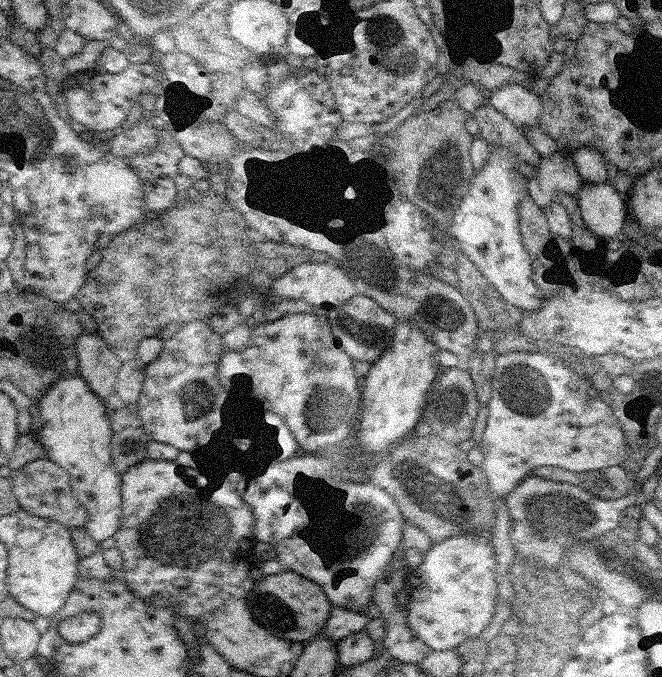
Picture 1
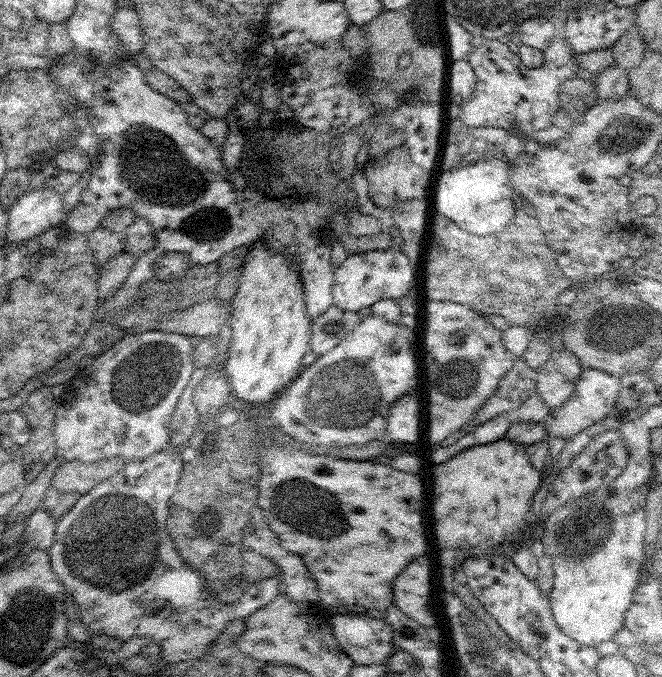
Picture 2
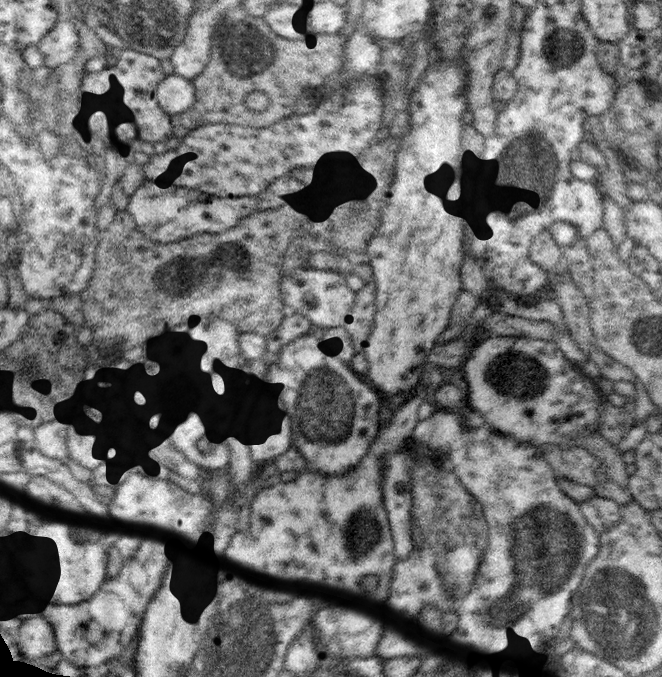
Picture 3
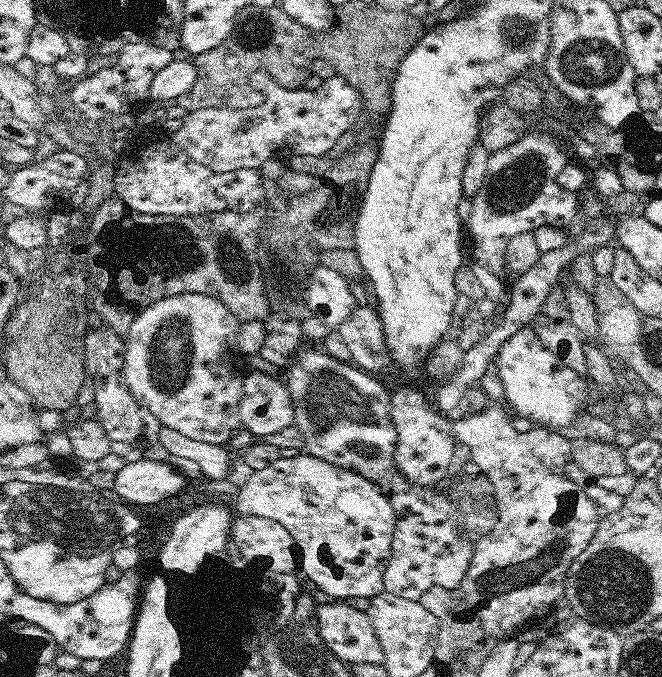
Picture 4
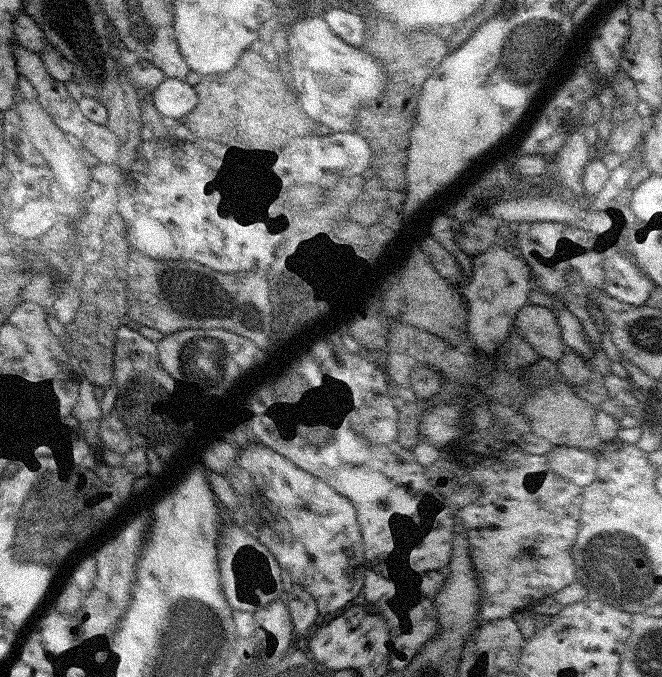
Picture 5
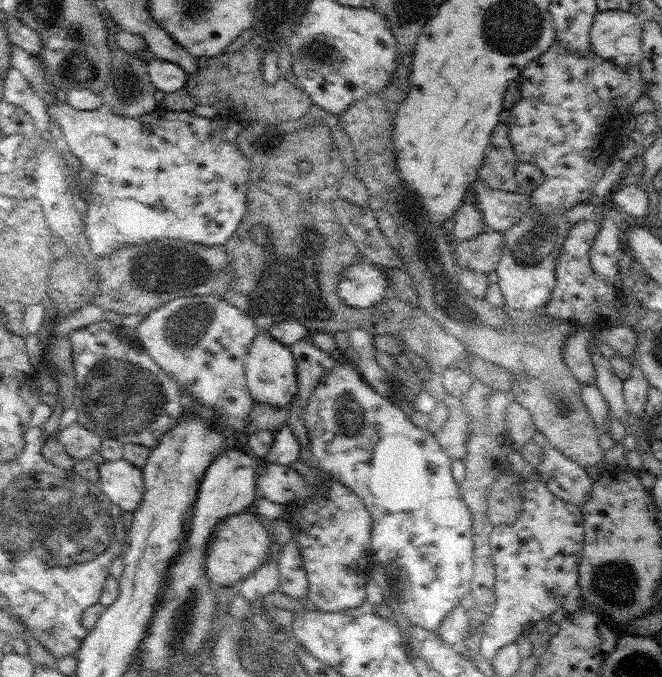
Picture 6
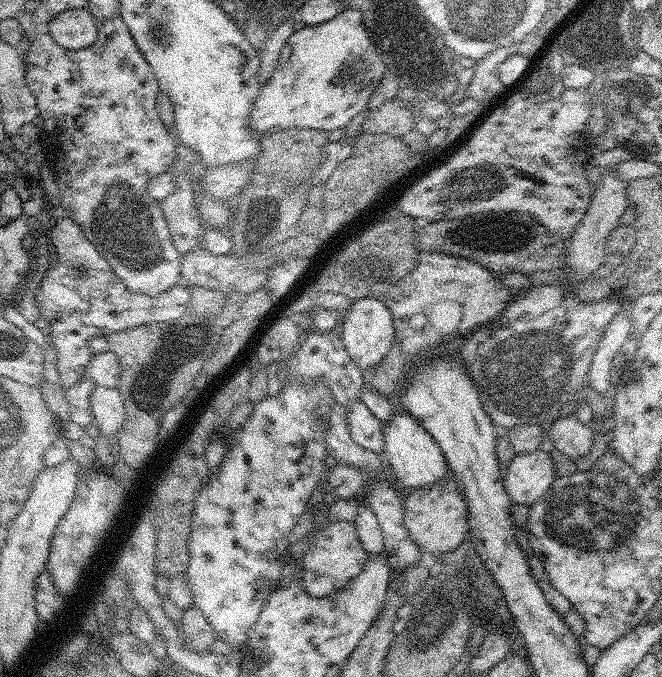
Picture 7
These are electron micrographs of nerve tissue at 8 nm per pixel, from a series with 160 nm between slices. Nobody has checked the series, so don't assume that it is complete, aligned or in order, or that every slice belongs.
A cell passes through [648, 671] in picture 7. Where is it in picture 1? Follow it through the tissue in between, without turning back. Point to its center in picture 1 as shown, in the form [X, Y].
[19, 637]

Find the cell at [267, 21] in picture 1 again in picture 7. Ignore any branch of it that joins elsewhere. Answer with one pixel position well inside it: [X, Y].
[325, 77]

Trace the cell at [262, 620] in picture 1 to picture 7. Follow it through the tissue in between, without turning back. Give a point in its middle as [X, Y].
[434, 519]

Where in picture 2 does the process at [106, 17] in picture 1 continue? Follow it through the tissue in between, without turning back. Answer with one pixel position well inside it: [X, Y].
[535, 33]

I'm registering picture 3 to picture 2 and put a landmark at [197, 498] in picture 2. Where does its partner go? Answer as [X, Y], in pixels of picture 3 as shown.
[458, 511]

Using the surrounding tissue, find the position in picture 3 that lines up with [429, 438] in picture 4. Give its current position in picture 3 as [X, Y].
[399, 439]

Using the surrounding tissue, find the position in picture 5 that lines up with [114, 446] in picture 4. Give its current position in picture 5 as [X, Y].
[146, 439]

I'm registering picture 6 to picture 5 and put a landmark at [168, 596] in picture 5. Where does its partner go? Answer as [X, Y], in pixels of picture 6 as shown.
[176, 582]

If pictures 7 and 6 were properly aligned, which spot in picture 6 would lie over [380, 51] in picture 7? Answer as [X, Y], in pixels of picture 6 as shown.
[295, 39]

